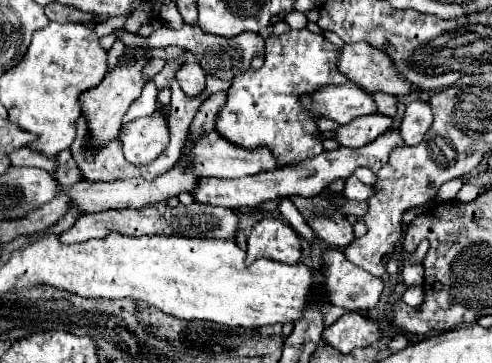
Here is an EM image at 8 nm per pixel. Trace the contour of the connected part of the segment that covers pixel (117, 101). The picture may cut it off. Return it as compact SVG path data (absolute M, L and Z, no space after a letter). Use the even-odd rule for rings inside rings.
M136 57L136 61L132 65L118 63L116 69L108 71L106 77L94 89L88 89L86 93L82 93L82 97L80 97L80 101L82 101L82 113L86 115L94 147L102 147L108 141L112 141L112 139L118 137L118 133L122 129L122 117L126 115L128 107L140 97L142 85L146 85L146 81L148 81L144 77L144 73L142 73L142 69L144 69L146 63L148 63L148 57Z

